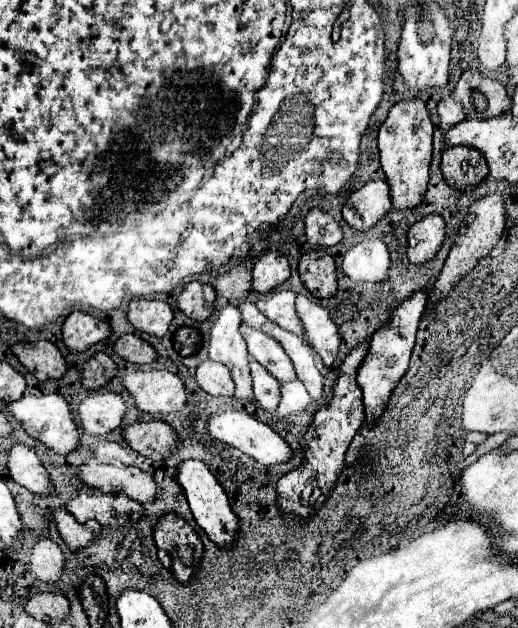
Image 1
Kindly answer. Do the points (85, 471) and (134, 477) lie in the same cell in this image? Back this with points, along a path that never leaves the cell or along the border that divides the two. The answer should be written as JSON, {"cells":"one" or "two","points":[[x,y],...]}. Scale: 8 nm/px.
{"cells":"one","points":[[122,475]]}

